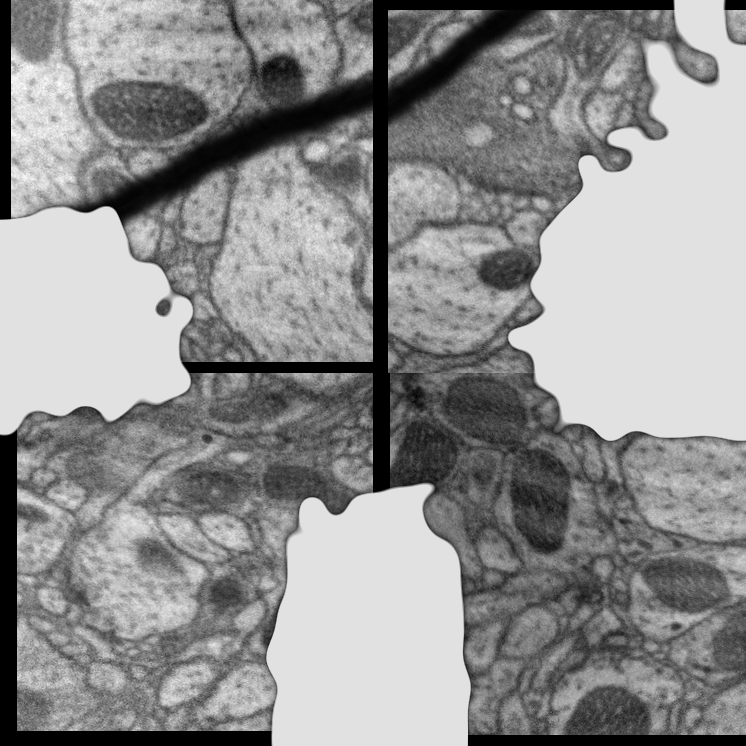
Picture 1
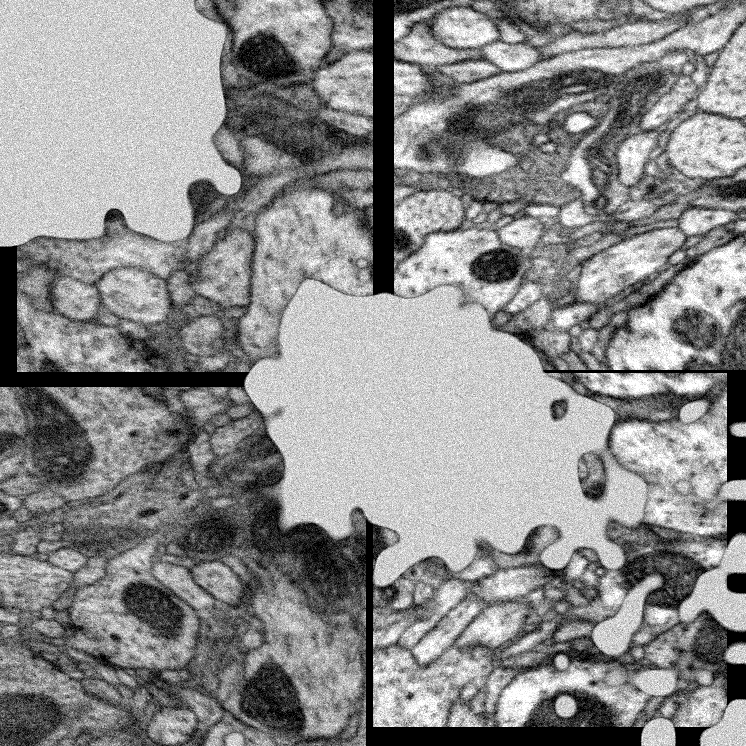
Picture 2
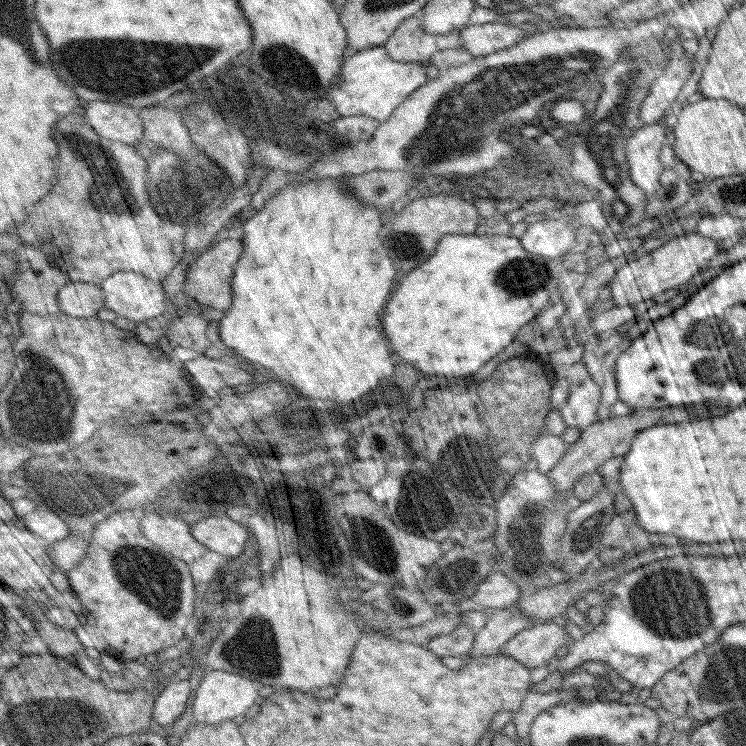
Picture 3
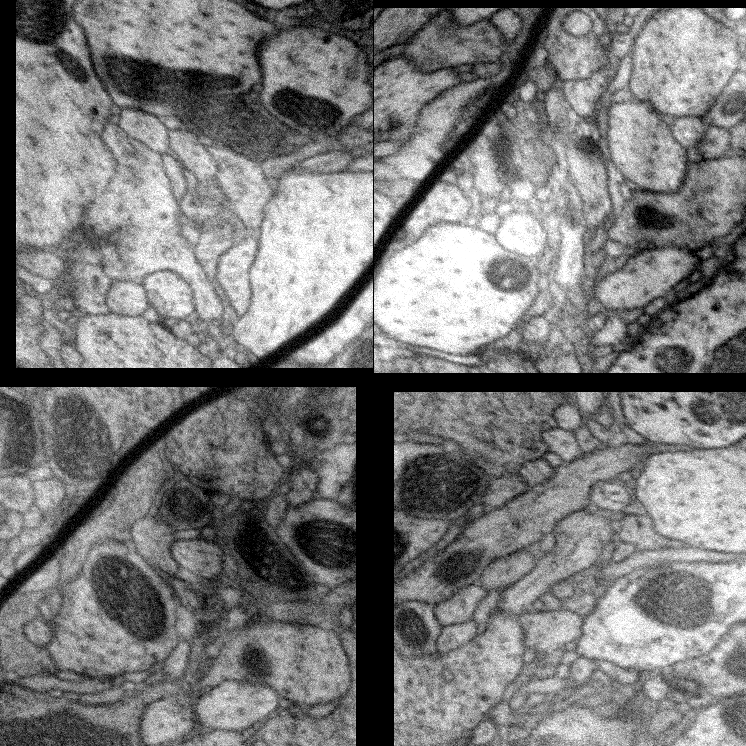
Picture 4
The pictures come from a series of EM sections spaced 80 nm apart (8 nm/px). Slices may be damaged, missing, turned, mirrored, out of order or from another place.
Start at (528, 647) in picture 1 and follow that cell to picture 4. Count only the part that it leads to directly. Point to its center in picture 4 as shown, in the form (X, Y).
(547, 632)

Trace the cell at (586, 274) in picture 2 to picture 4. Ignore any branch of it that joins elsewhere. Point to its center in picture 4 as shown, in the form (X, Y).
(647, 276)

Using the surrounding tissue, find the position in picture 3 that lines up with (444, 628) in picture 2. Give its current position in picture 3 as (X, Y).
(477, 648)

